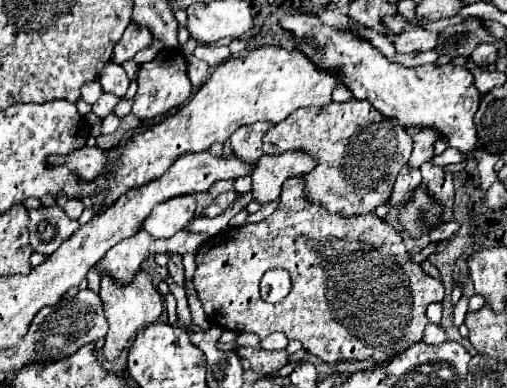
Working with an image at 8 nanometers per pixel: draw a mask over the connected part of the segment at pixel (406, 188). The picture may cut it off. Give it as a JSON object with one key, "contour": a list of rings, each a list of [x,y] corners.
{"contour":[[[403,165],[403,169],[399,171],[399,177],[395,181],[391,199],[385,205],[381,205],[379,209],[375,209],[375,213],[381,219],[385,219],[387,213],[391,211],[391,207],[399,207],[403,201],[409,201],[419,185],[421,185],[421,173],[419,173],[419,169],[411,169],[409,165]]]}

